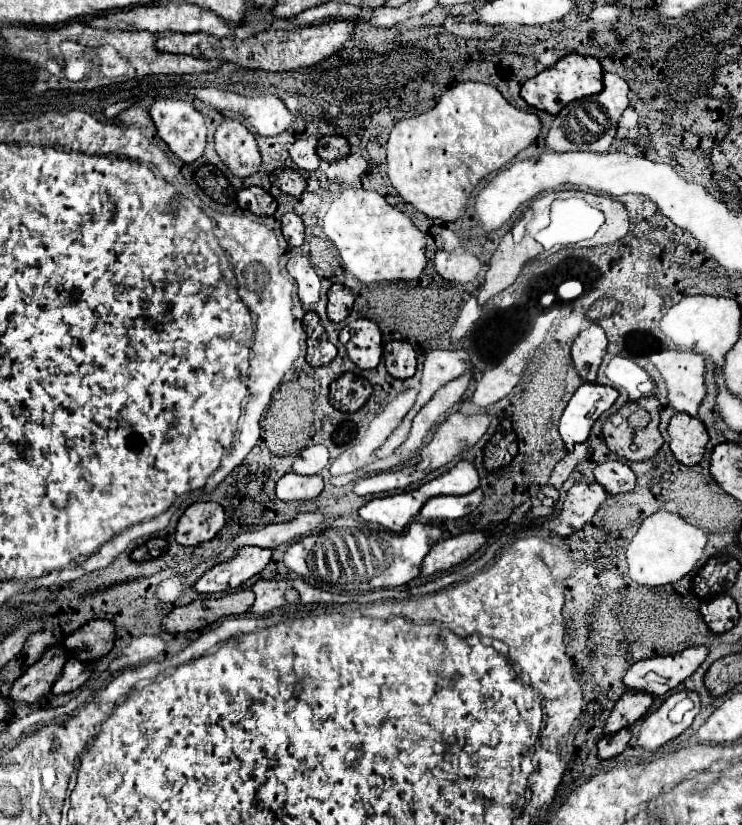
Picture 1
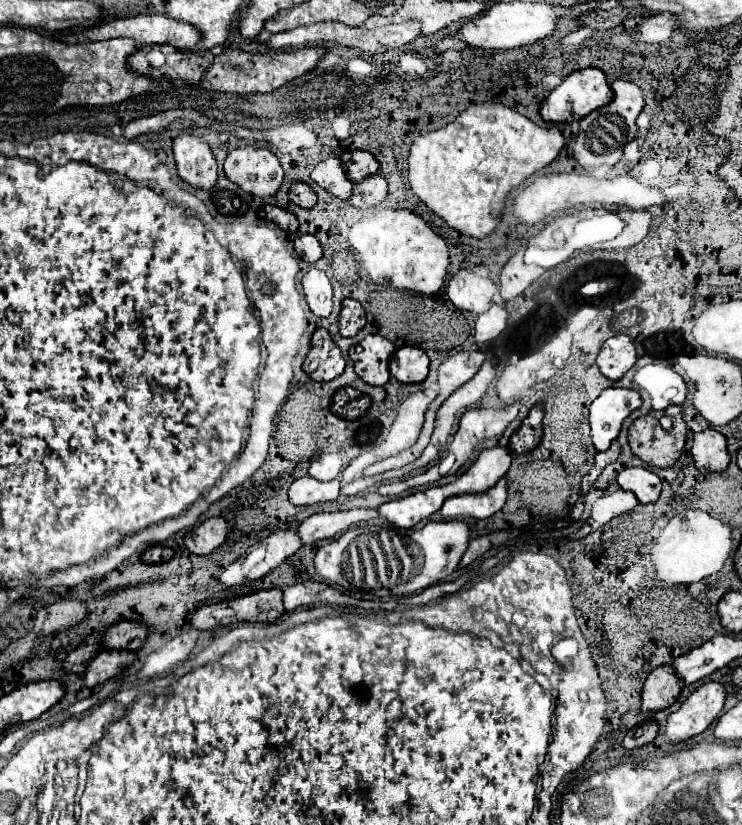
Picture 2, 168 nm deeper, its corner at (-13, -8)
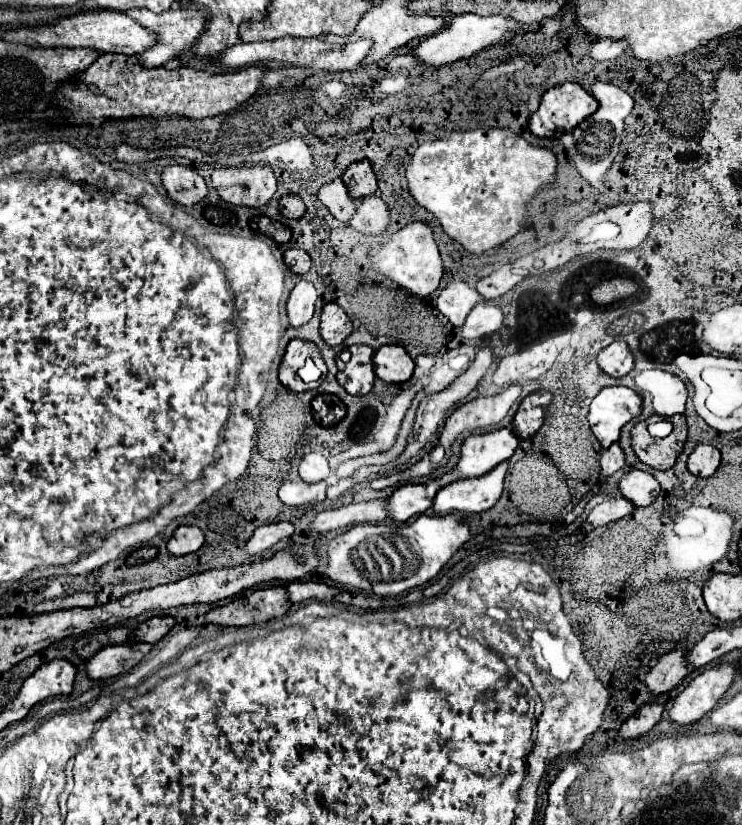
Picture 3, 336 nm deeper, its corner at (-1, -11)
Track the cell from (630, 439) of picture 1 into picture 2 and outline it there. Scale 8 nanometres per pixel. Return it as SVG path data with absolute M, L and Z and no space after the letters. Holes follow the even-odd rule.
M668 407L664 415L674 417L674 429L664 431L658 423L658 411L636 419L630 425L628 441L634 455L638 455L644 463L656 467L672 467L682 455L686 443L686 423L682 419L680 407Z

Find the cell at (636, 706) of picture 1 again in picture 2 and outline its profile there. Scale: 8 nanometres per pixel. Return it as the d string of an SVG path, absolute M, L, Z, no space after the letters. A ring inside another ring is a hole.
M670 665L654 669L642 689L642 709L660 711L670 707L678 699L682 687L684 683L680 681L680 677L676 677L676 671Z

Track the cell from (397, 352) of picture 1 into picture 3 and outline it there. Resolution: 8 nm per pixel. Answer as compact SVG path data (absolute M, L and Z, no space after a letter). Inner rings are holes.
M382 346L374 354L374 372L384 382L402 384L410 380L414 372L414 360L402 346Z

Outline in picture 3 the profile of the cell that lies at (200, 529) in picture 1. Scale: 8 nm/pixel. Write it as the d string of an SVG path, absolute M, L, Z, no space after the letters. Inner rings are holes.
M180 526L168 540L168 550L174 556L186 556L198 552L204 544L204 532L198 526Z

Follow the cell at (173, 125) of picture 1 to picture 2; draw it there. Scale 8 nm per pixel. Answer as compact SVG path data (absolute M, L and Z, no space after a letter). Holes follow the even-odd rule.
M180 135L174 141L174 159L178 177L194 189L212 189L216 185L216 159L200 137Z

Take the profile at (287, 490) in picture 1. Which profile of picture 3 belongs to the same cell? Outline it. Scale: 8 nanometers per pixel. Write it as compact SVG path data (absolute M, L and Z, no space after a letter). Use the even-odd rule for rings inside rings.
M294 480L294 482L284 482L278 490L278 498L286 504L286 506L302 506L302 504L310 504L310 502L322 502L326 500L326 482L302 482L302 480Z

